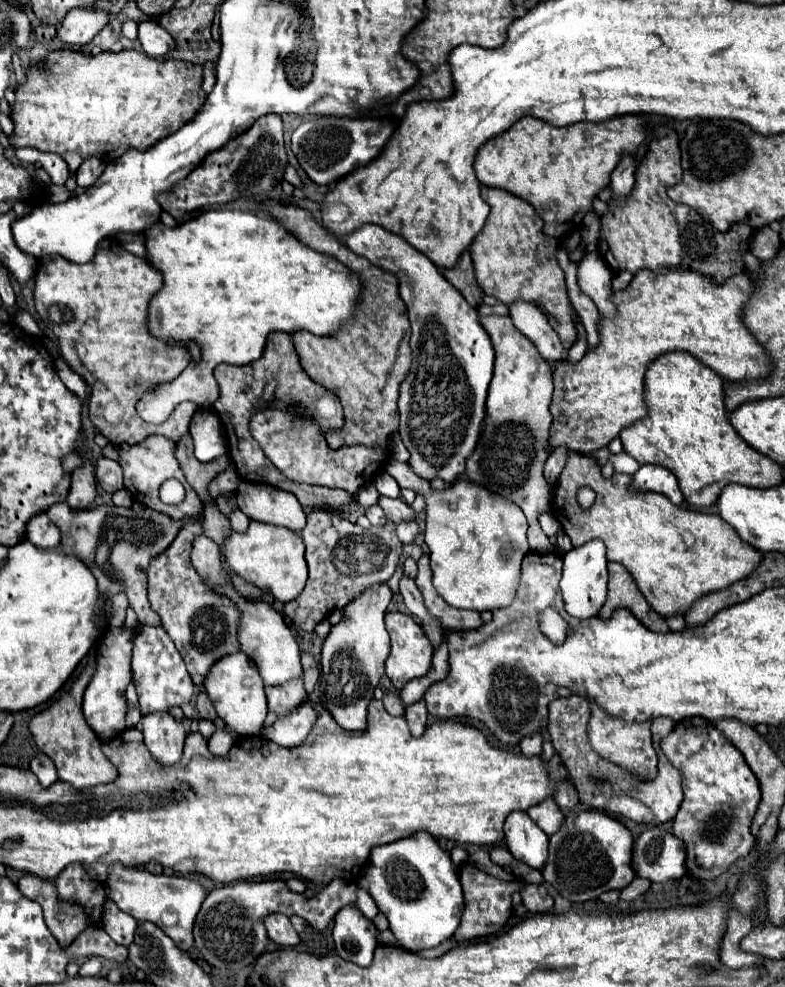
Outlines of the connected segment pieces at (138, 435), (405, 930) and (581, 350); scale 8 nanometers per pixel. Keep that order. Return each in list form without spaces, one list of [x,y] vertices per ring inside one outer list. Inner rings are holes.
[[[104,239],[96,255],[86,265],[76,265],[66,261],[60,255],[50,255],[38,261],[36,267],[36,287],[34,287],[34,305],[40,317],[48,317],[48,307],[52,303],[66,305],[72,311],[72,319],[62,325],[48,325],[50,331],[58,337],[60,355],[68,363],[72,361],[74,371],[78,371],[90,391],[90,421],[98,431],[110,439],[110,443],[130,443],[136,445],[148,435],[164,435],[172,441],[178,441],[188,433],[190,419],[196,411],[196,405],[190,401],[179,404],[168,421],[162,425],[150,425],[140,419],[134,405],[138,403],[138,385],[140,397],[156,383],[172,381],[184,371],[190,361],[190,355],[180,345],[166,345],[164,341],[154,339],[146,329],[146,309],[150,297],[162,287],[162,275],[148,265],[144,259],[128,253],[114,239]],[[108,387],[108,401],[116,399],[124,409],[124,419],[118,425],[110,425],[102,419],[102,409],[106,401],[100,401],[100,391]]]
[[[414,833],[414,837],[372,849],[358,887],[372,895],[388,923],[392,921],[390,929],[398,945],[410,951],[430,949],[450,939],[464,911],[458,867],[428,833]]]
[[[574,313],[574,321],[576,321],[576,329],[578,329],[578,341],[568,351],[568,361],[574,361],[576,363],[588,351],[588,341],[586,341],[586,329],[584,329],[584,325],[582,325],[582,321],[580,321],[580,317],[576,313]]]

